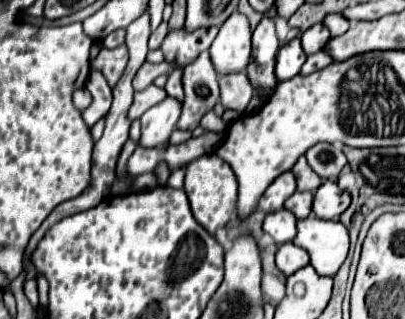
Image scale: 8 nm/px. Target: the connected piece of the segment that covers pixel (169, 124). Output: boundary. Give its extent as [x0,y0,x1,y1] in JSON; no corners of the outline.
[138,97,182,149]

